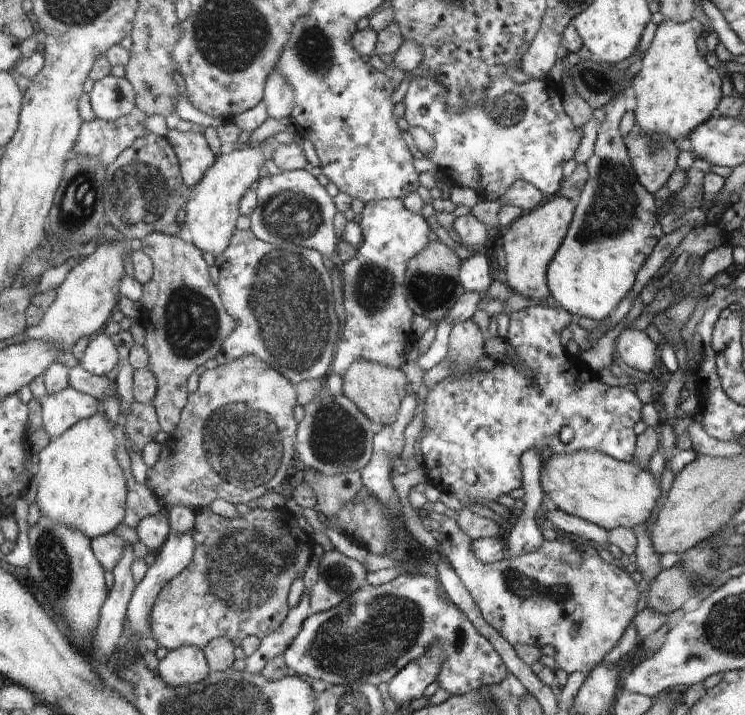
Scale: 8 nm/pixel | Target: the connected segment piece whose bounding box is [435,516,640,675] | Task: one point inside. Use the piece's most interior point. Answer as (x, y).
(562, 594)

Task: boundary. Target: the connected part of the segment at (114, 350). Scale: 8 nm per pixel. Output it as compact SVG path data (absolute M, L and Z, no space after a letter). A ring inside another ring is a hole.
M106 331L94 336L81 360L86 370L94 374L107 375L121 362L121 354L112 338Z

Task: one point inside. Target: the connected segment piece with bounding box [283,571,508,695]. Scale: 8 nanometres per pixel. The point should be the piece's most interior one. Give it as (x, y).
(373, 634)

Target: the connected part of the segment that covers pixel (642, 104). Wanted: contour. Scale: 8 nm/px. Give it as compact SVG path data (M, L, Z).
M696 19L683 23L664 20L658 25L631 82L637 100L635 119L642 133L662 133L674 142L678 138L688 138L716 110L722 96L720 76L706 64L698 50L696 40L702 31L702 23Z

